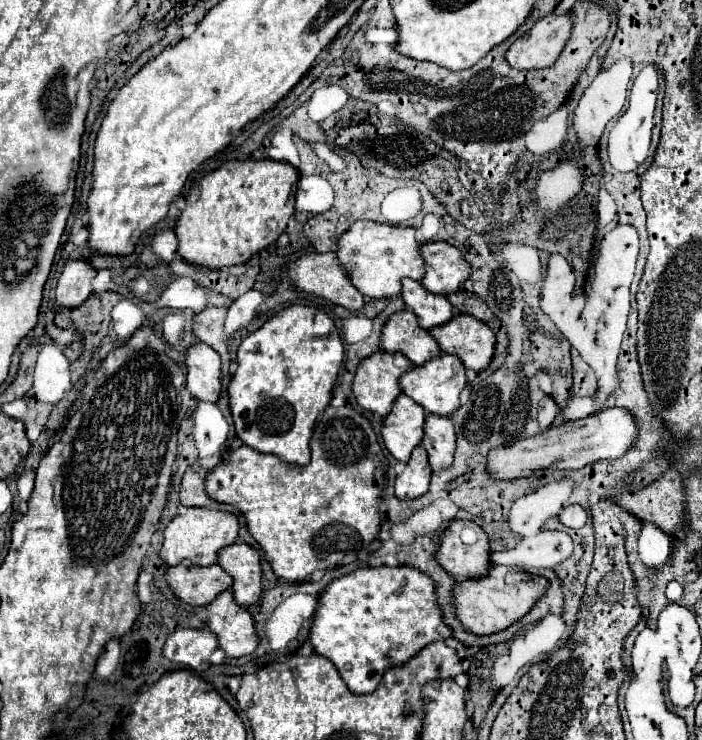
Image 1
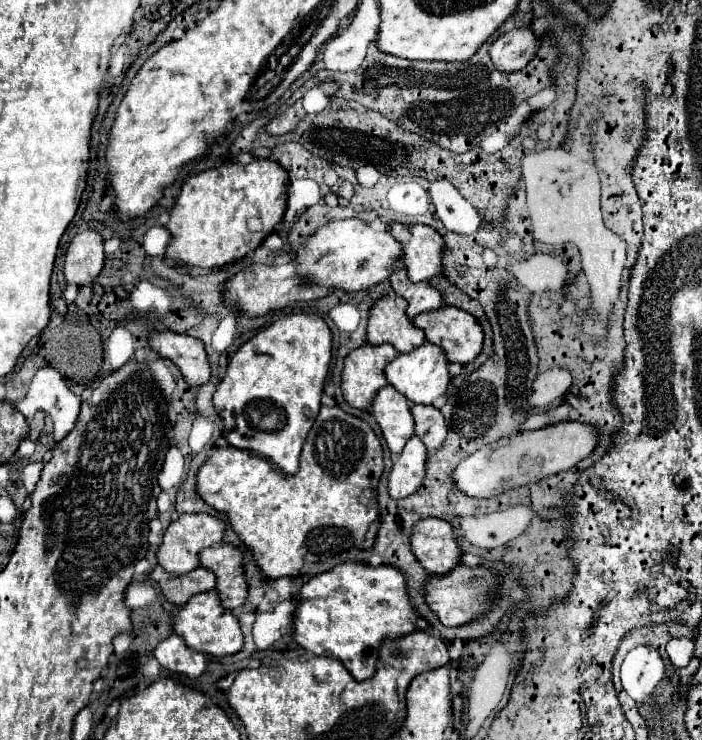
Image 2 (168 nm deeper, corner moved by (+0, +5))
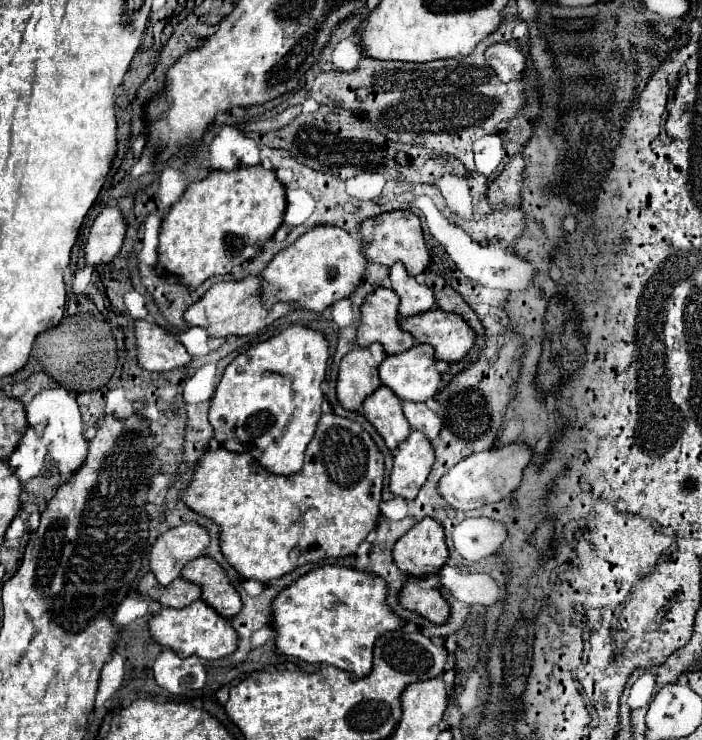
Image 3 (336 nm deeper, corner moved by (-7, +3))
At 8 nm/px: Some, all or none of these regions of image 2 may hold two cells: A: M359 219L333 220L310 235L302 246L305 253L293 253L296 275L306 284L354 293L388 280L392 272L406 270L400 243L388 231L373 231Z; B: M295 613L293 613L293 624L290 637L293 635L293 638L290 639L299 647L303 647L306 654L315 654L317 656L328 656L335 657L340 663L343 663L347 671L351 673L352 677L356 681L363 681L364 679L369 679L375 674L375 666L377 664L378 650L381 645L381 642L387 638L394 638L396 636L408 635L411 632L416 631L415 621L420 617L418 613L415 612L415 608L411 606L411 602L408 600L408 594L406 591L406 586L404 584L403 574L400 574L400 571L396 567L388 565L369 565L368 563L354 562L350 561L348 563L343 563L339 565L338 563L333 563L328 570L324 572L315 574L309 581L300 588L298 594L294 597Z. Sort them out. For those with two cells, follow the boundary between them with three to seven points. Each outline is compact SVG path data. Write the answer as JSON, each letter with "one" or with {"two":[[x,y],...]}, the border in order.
{"A":"one","B":"one"}

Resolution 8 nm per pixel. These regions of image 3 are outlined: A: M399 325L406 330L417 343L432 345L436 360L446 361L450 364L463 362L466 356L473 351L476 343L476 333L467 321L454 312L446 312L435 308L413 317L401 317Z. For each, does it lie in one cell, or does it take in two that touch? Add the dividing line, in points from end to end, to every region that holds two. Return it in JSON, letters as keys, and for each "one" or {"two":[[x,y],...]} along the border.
{"A":"one"}

